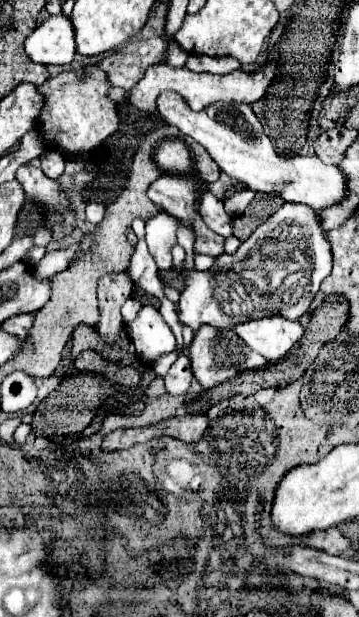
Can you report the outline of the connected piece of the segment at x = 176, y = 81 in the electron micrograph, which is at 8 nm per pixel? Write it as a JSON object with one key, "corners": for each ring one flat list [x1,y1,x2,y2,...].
{"corners":[[274,60,266,62,256,72,234,70,230,74,198,74,198,72,186,70,186,68,170,68,168,64,158,64,158,66,148,66,144,78,128,92,128,102,134,108,138,108,140,112,154,112,158,94,172,90,172,92,178,92,192,110,202,110,204,106,210,106,214,102,252,104,252,102,258,102,266,94,266,90,274,82,276,74,278,74,278,62,274,62]]}

